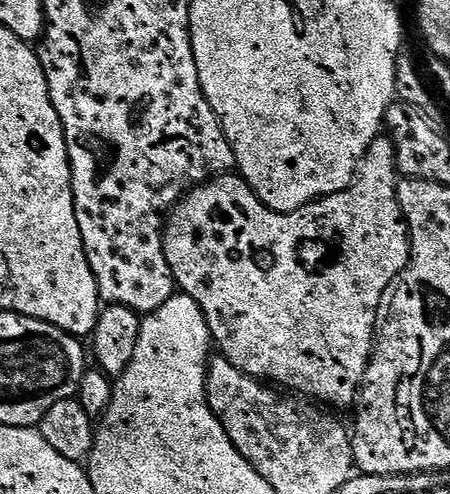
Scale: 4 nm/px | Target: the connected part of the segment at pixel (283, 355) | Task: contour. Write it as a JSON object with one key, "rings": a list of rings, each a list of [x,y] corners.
{"rings":[[[380,135],[367,149],[367,154],[359,163],[355,180],[347,188],[339,193],[331,193],[328,197],[320,197],[318,201],[310,201],[292,213],[273,211],[238,175],[220,175],[204,181],[202,185],[194,186],[183,200],[170,210],[162,232],[163,250],[171,273],[175,277],[175,284],[200,305],[211,332],[214,348],[222,357],[229,359],[229,363],[233,363],[237,371],[245,371],[245,375],[258,377],[264,383],[274,383],[284,390],[294,391],[324,406],[356,404],[357,390],[363,384],[363,376],[371,361],[371,351],[377,336],[375,312],[378,311],[382,301],[384,304],[389,290],[398,281],[399,274],[403,272],[407,260],[411,258],[411,235],[407,232],[407,220],[404,219],[399,206],[396,184],[395,145],[391,142],[390,136]]]}

